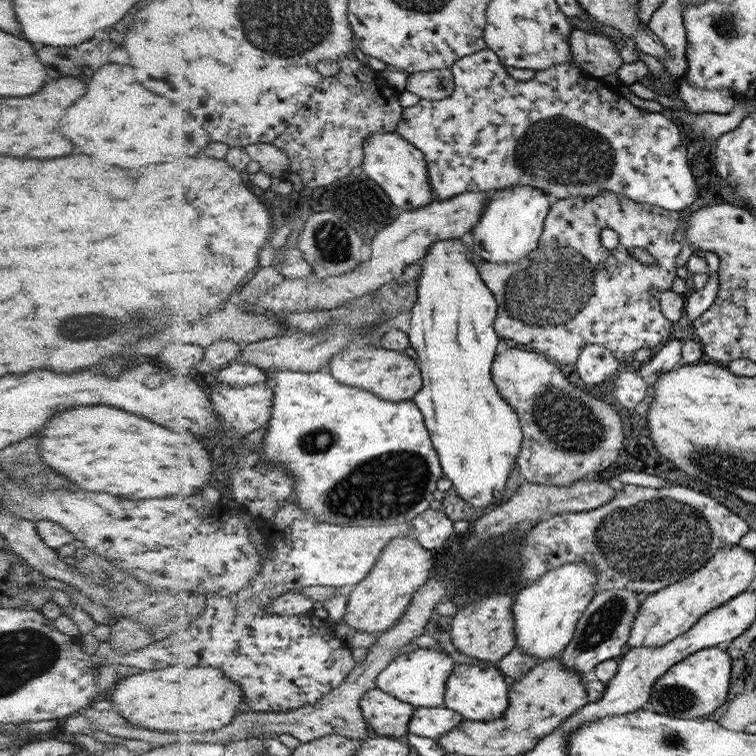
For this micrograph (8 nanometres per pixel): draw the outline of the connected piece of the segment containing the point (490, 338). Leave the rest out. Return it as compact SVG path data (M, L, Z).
M460 239L438 240L432 244L420 262L419 300L412 311L409 335L417 350L424 377L424 388L416 395L415 401L423 409L431 440L443 461L444 478L452 482L452 488L471 506L491 508L504 496L510 470L517 464L516 456L523 447L524 433L519 413L503 399L491 372L498 354L496 348L500 334L496 317L500 309L495 294L476 268L475 259L474 250L470 251Z

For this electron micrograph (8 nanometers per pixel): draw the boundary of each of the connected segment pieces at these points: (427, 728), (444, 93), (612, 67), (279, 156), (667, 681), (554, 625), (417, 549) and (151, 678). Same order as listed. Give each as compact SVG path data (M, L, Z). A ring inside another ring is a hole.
M446 706L417 707L410 731L426 738L437 740L463 721L462 715Z
M437 69L413 73L407 89L417 94L421 100L444 100L454 92L455 82L449 69Z
M576 29L571 32L571 54L576 65L594 78L614 75L623 67L622 54L615 44L592 32Z
M273 143L251 144L244 148L253 160L261 163L261 168L266 173L274 174L277 177L283 177L292 167L292 158L288 152L280 146Z
M718 647L706 648L688 656L660 676L651 695L652 710L664 716L694 719L706 718L726 702L730 686L730 656Z
M588 562L564 564L548 571L540 580L529 584L514 604L515 631L521 652L544 662L558 658L575 636L575 630L583 612L587 610L597 594L598 573Z
M397 537L384 550L379 564L366 580L351 589L346 622L362 632L380 635L394 628L407 615L408 608L414 603L415 595L428 582L432 569L431 550L410 537Z
M212 666L167 667L160 670L143 671L127 677L122 677L115 684L110 702L115 702L115 708L124 719L130 723L142 724L152 730L172 730L172 732L206 732L218 730L232 724L234 716L246 702L244 687L226 675L226 671Z

